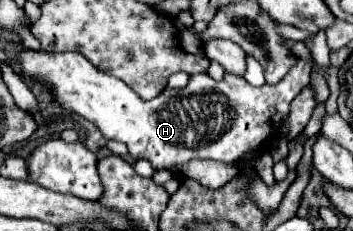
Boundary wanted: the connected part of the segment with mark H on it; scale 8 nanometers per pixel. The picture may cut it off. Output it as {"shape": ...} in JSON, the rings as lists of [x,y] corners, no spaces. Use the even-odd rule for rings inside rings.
{"shape":[[[24,51],[20,53],[20,67],[28,77],[42,81],[66,111],[86,117],[104,133],[106,139],[122,141],[128,147],[132,159],[146,159],[152,163],[154,169],[170,169],[172,165],[182,165],[188,163],[190,159],[236,163],[238,159],[242,159],[242,155],[258,151],[262,145],[266,145],[266,141],[270,141],[270,137],[276,139],[280,135],[280,129],[290,113],[290,103],[310,83],[312,71],[312,63],[298,57],[280,83],[262,87],[252,87],[244,77],[236,77],[230,73],[224,73],[222,81],[214,81],[208,73],[202,73],[192,75],[188,85],[182,89],[164,89],[158,97],[144,101],[124,81],[108,73],[102,73],[86,57],[78,53],[54,55],[46,51]]]}

